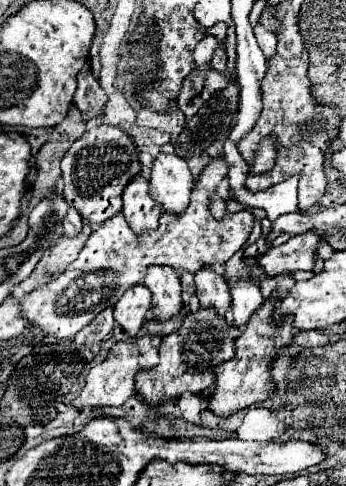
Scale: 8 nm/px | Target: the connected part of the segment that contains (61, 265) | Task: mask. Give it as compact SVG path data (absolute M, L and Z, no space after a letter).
M85 223L83 229L79 231L79 235L63 237L55 245L51 245L45 251L45 255L41 257L41 261L35 267L35 271L31 273L31 277L21 283L21 291L31 293L31 291L39 289L41 285L49 283L51 279L55 279L57 275L61 275L67 269L67 265L77 259L77 255L83 249L89 235L91 235L91 225Z

